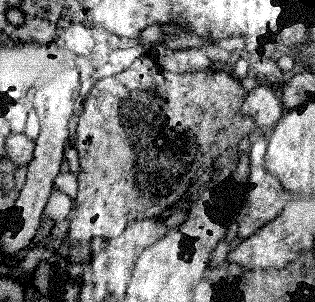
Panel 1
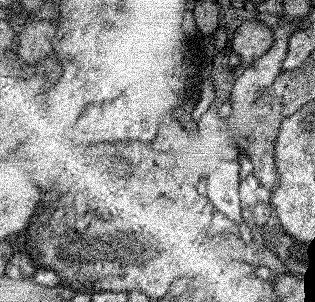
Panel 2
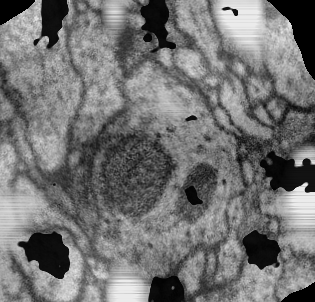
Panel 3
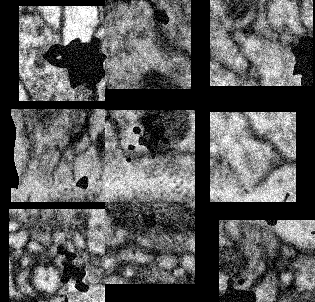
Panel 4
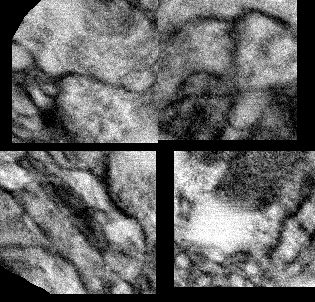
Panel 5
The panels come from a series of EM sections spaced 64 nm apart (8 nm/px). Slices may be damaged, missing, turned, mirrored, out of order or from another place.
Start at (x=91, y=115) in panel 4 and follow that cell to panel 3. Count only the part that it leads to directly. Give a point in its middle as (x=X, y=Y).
(x=190, y=63)

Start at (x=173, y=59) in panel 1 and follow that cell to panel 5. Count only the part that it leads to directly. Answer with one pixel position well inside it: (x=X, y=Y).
(x=311, y=219)

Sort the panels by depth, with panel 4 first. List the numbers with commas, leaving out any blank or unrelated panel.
4, 5, 2, 3, 1

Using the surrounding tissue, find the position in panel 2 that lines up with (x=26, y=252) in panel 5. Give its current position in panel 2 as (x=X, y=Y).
(x=297, y=118)

